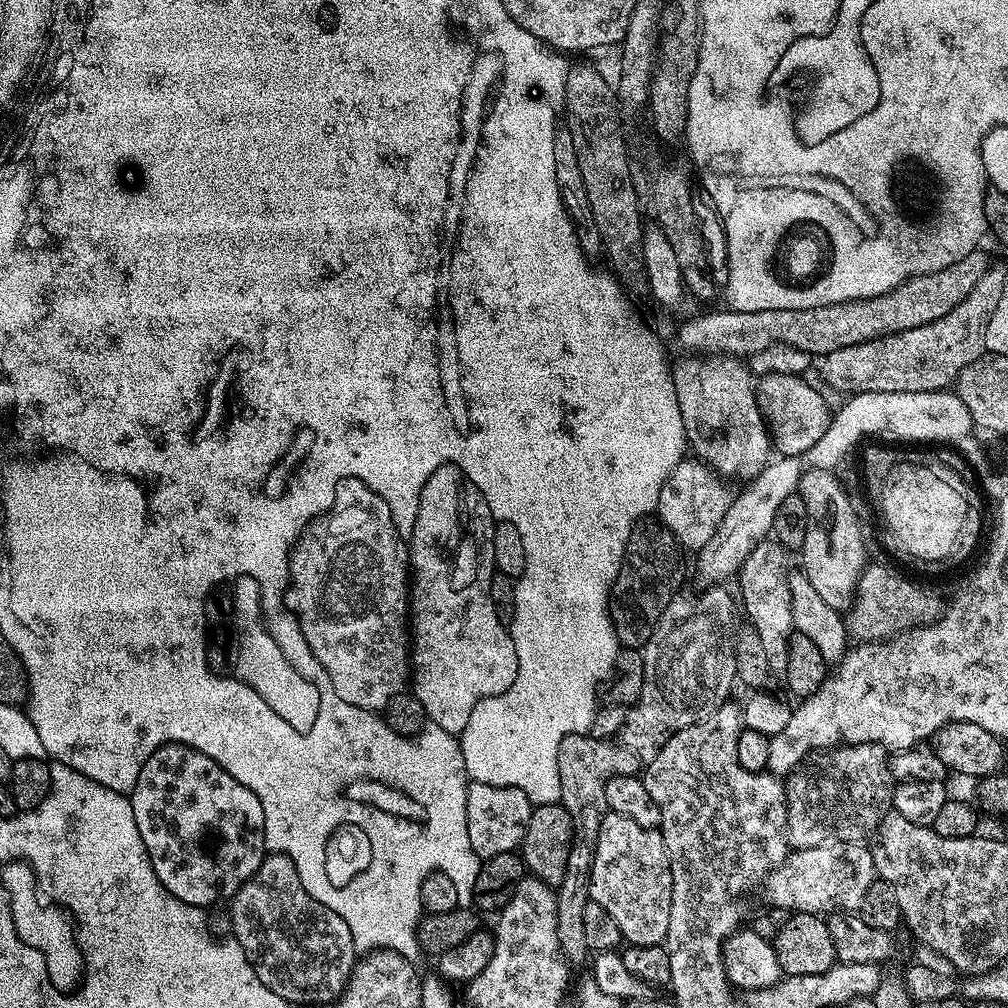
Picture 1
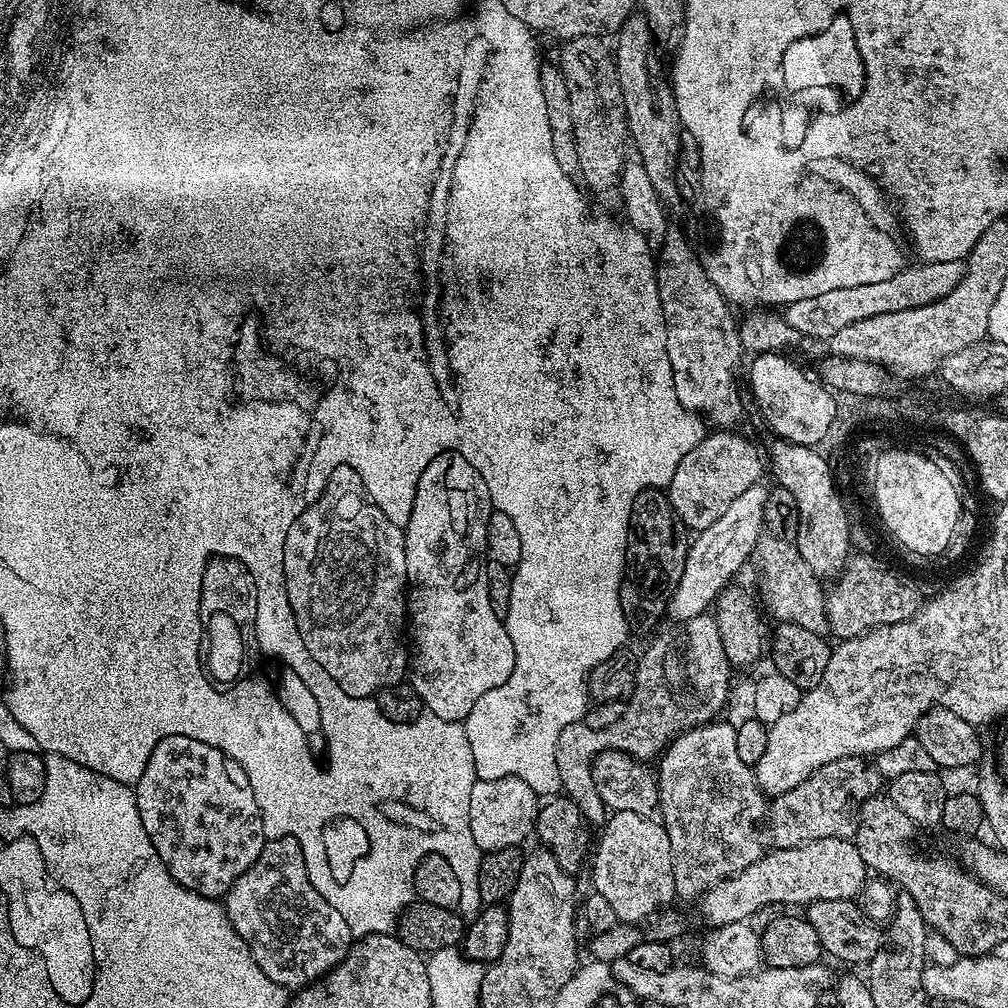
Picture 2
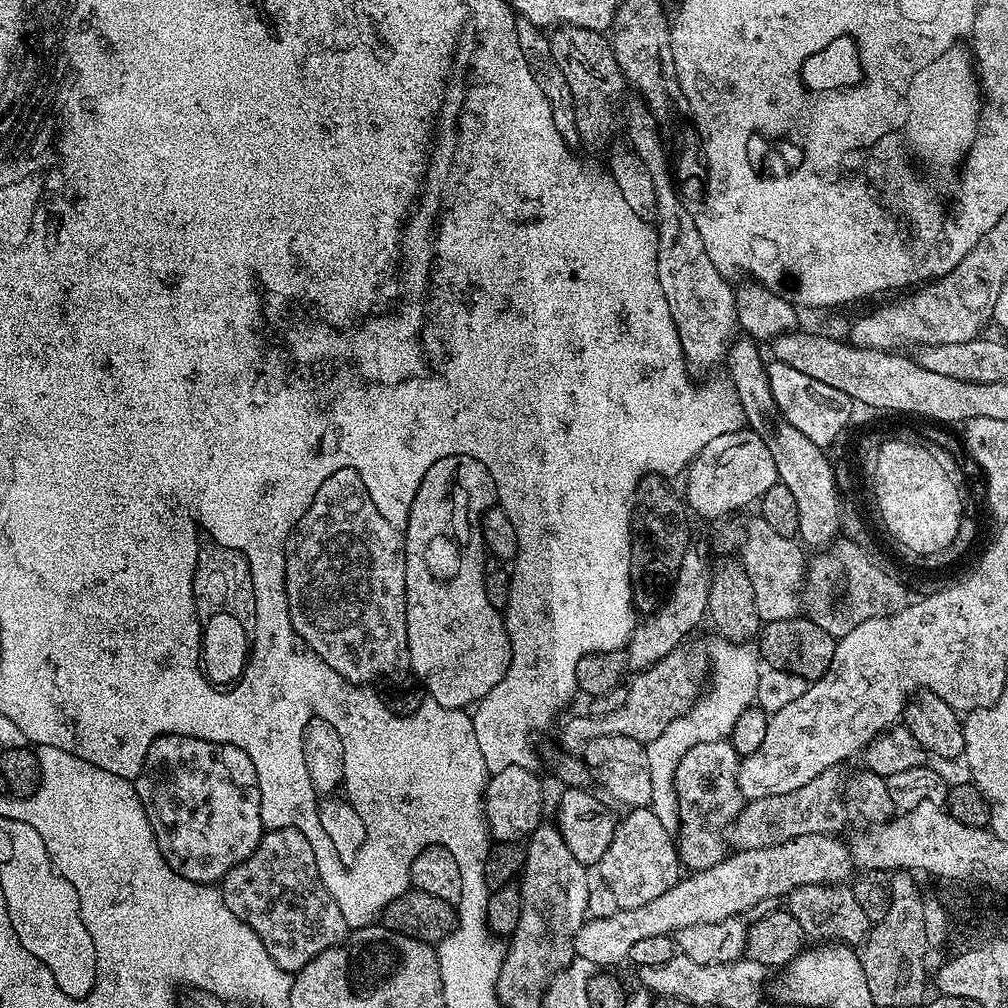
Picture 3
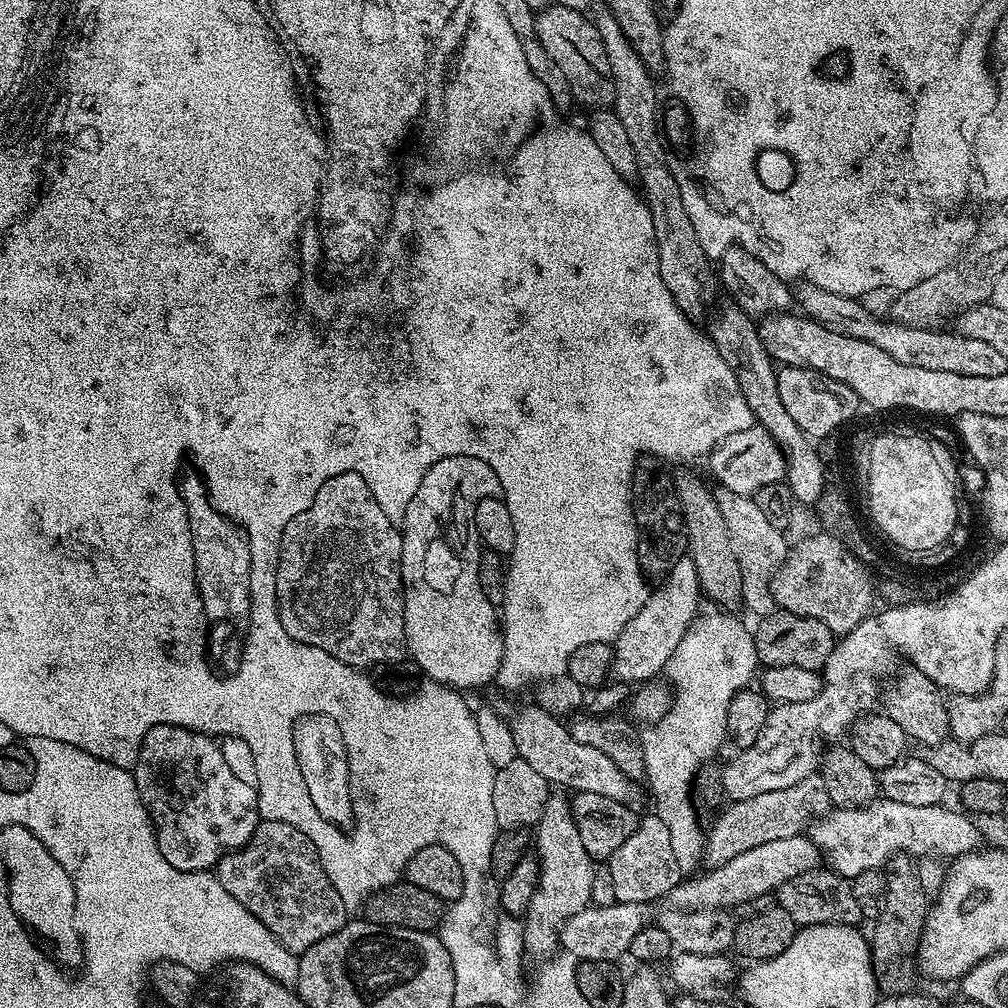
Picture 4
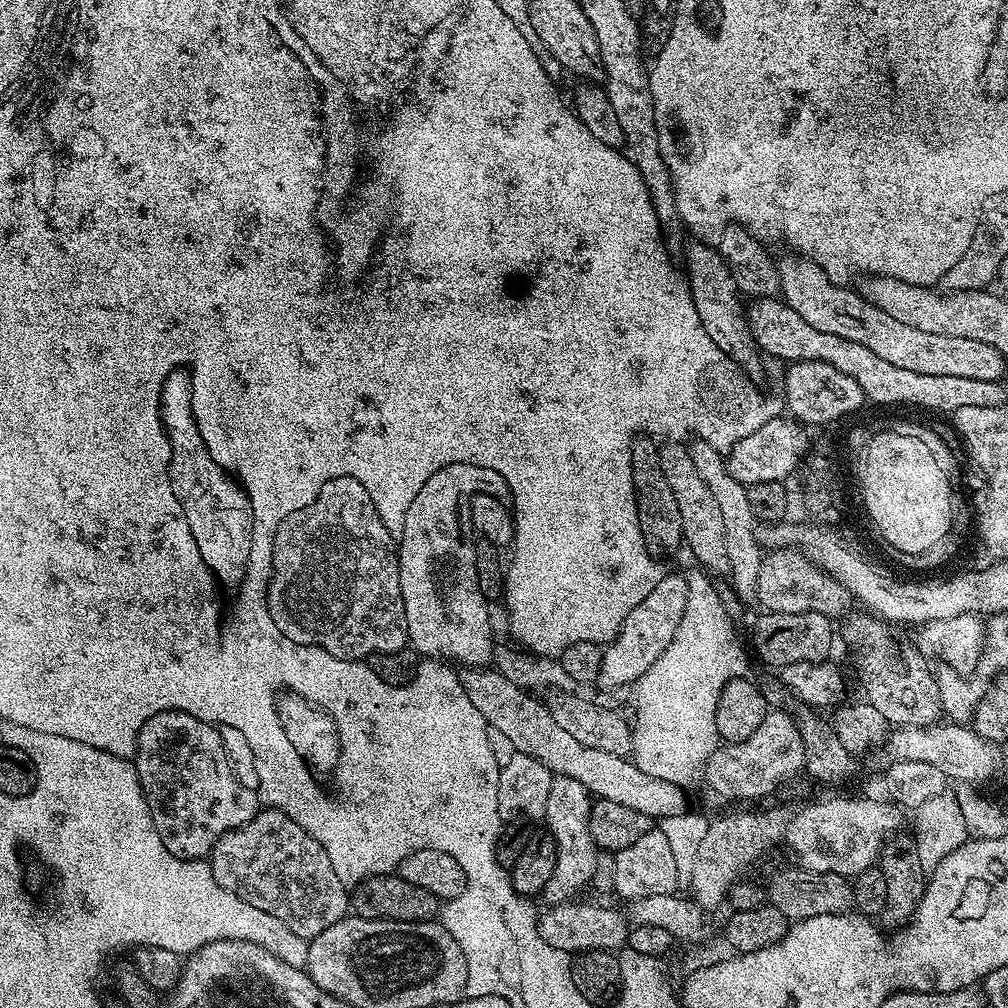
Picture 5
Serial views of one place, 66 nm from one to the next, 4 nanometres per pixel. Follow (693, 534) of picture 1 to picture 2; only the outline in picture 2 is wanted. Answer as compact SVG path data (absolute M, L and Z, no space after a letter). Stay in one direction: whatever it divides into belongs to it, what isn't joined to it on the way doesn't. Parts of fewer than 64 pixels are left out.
M716 430L713 436L705 435L694 450L690 450L690 454L678 462L674 478L668 481L668 501L674 506L676 517L693 533L699 534L706 526L714 526L714 522L718 522L718 518L730 510L730 502L761 483L760 475L766 472L762 452L760 457L759 450L746 437L733 434L730 430Z

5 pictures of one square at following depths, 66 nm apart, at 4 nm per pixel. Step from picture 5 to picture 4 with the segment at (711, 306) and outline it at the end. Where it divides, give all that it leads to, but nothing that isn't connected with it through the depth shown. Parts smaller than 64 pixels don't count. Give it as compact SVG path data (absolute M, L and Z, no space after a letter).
M731 302L722 304L715 309L716 317L712 320L712 332L710 331L712 345L718 350L718 354L722 354L722 362L726 362L730 370L734 370L734 378L738 378L742 398L746 398L746 406L750 406L753 421L759 427L765 428L770 438L774 438L774 442L782 450L786 482L796 495L797 505L819 505L820 495L824 493L826 483L826 475L824 476L826 465L820 458L817 445L812 445L815 443L801 430L798 422L790 418L786 406L782 406L782 398L778 398L776 377L778 368L770 358L770 354L766 354L766 346L762 346L757 321L746 315L737 304Z

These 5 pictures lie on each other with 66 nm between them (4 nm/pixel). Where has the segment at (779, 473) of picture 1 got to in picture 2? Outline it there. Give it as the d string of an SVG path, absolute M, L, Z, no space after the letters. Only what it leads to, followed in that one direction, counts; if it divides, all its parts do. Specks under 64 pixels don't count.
M758 483L746 494L740 494L734 502L730 502L730 510L714 522L714 526L706 526L689 543L686 566L682 574L682 582L672 595L668 604L667 615L673 616L673 621L689 620L705 615L715 605L716 599L725 588L733 583L732 580L740 572L740 567L749 559L753 559L756 543L765 535L764 503L769 489L763 483Z

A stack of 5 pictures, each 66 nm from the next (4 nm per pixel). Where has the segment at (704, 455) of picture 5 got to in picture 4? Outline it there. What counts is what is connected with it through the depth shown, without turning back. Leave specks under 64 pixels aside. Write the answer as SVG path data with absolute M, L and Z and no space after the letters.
M723 490L717 491L715 497L720 503L722 518L726 518L726 526L730 530L734 558L738 558L738 567L742 569L743 607L748 607L756 618L768 616L774 610L772 575L788 557L790 544L784 541L785 533L781 529L770 526L770 521L762 515L762 510L758 510L753 497Z

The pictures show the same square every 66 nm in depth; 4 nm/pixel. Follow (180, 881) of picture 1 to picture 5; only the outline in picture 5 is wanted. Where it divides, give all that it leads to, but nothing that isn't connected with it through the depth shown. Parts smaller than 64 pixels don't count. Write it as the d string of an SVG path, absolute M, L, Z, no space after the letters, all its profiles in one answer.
M159 712L154 718L147 720L136 739L134 763L136 765L136 773L140 779L140 785L144 791L144 797L150 806L150 814L154 818L154 826L162 838L162 846L166 846L166 850L170 850L170 854L174 854L174 858L179 860L202 860L211 857L212 847L216 845L218 838L222 838L227 832L233 832L235 828L240 828L246 822L250 822L250 818L254 818L261 807L262 801L257 792L246 790L245 787L239 787L237 782L233 780L230 762L225 760L224 752L220 749L220 740L210 730L210 724L206 724L185 712Z

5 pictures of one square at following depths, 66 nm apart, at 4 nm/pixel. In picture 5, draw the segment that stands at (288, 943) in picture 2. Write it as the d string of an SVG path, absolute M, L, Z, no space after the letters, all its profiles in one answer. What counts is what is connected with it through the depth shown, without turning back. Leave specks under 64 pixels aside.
M265 807L263 810L257 811L256 816L250 818L250 822L246 822L240 828L235 828L233 832L227 832L222 838L218 838L218 842L212 847L210 863L212 865L212 876L218 882L218 886L230 890L230 894L242 898L242 902L250 902L250 906L258 906L258 910L266 910L266 914L281 920L294 935L300 936L306 941L322 934L322 930L326 930L326 926L334 926L334 922L338 922L343 916L349 915L349 889L340 881L338 874L334 874L334 866L330 866L330 858L326 858L326 850L314 837L306 834L302 830L302 826L298 826L298 822L294 822L294 818L290 818L284 812L279 812L277 808Z

